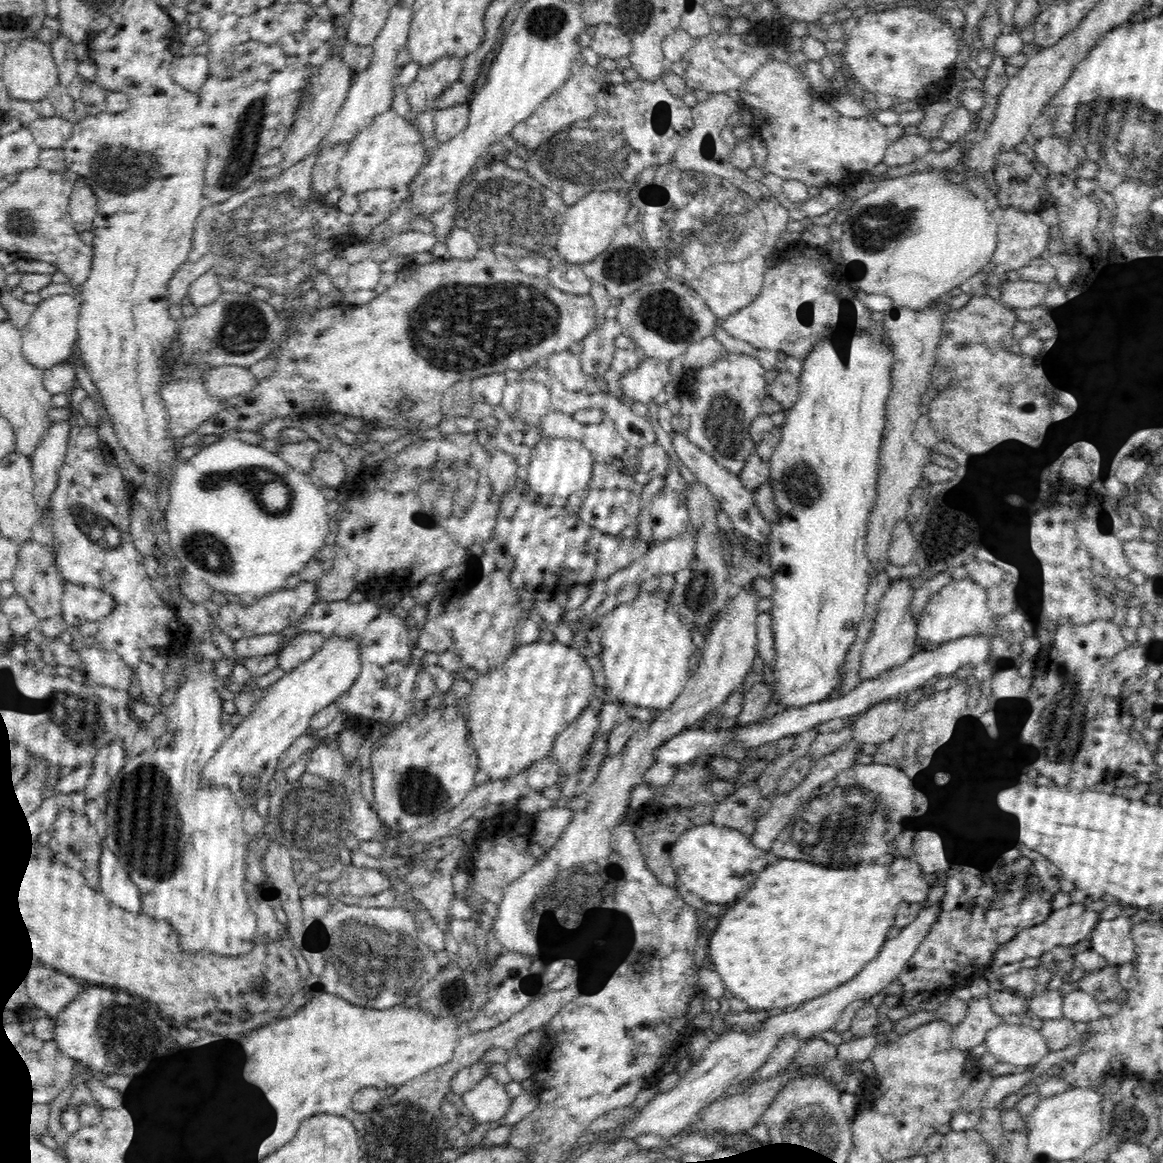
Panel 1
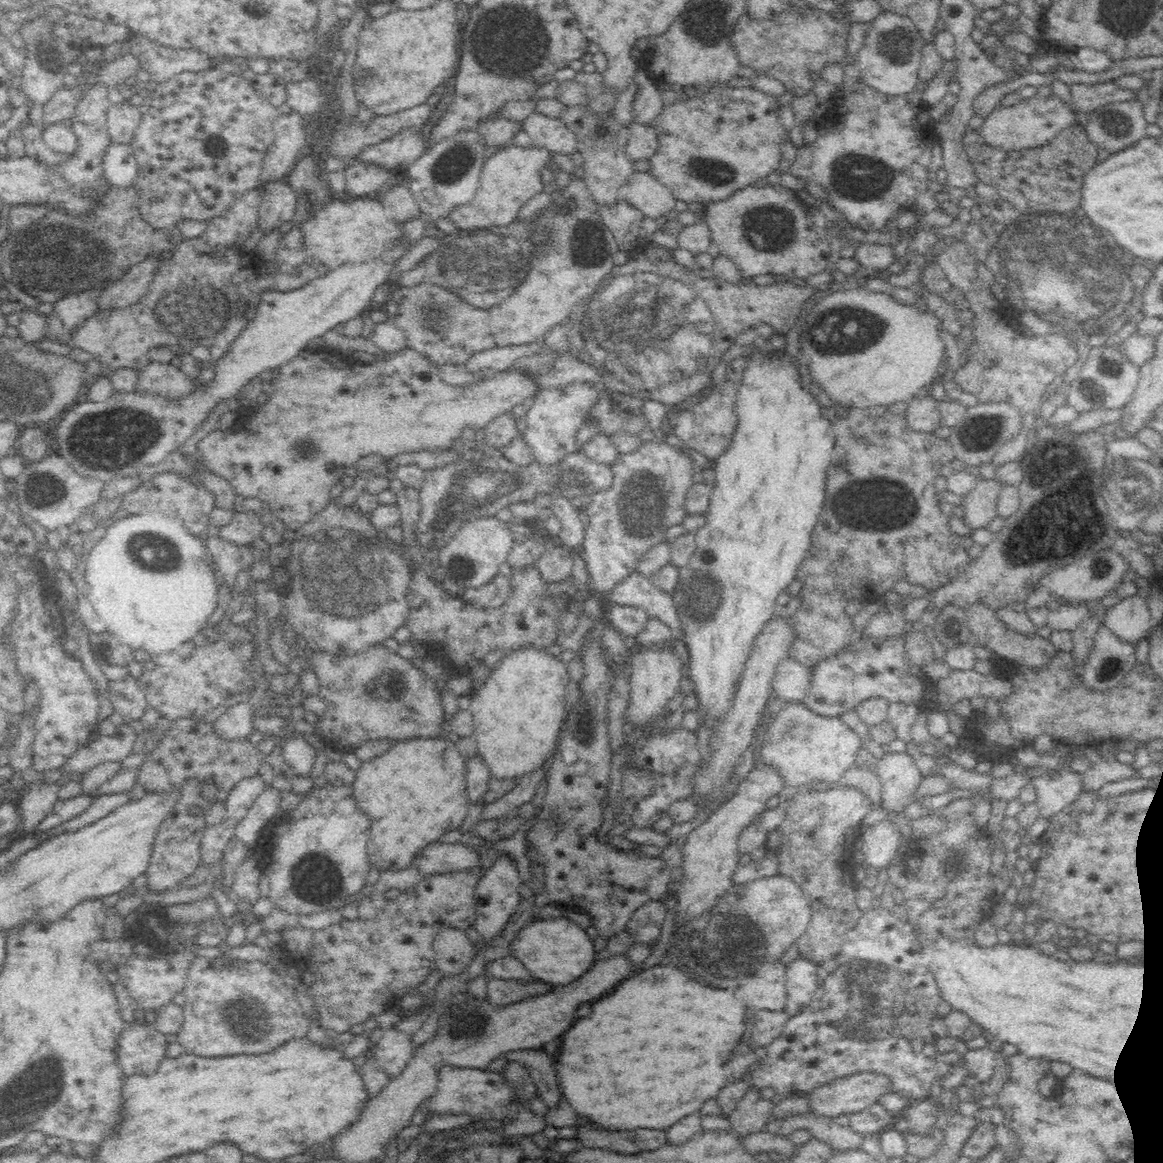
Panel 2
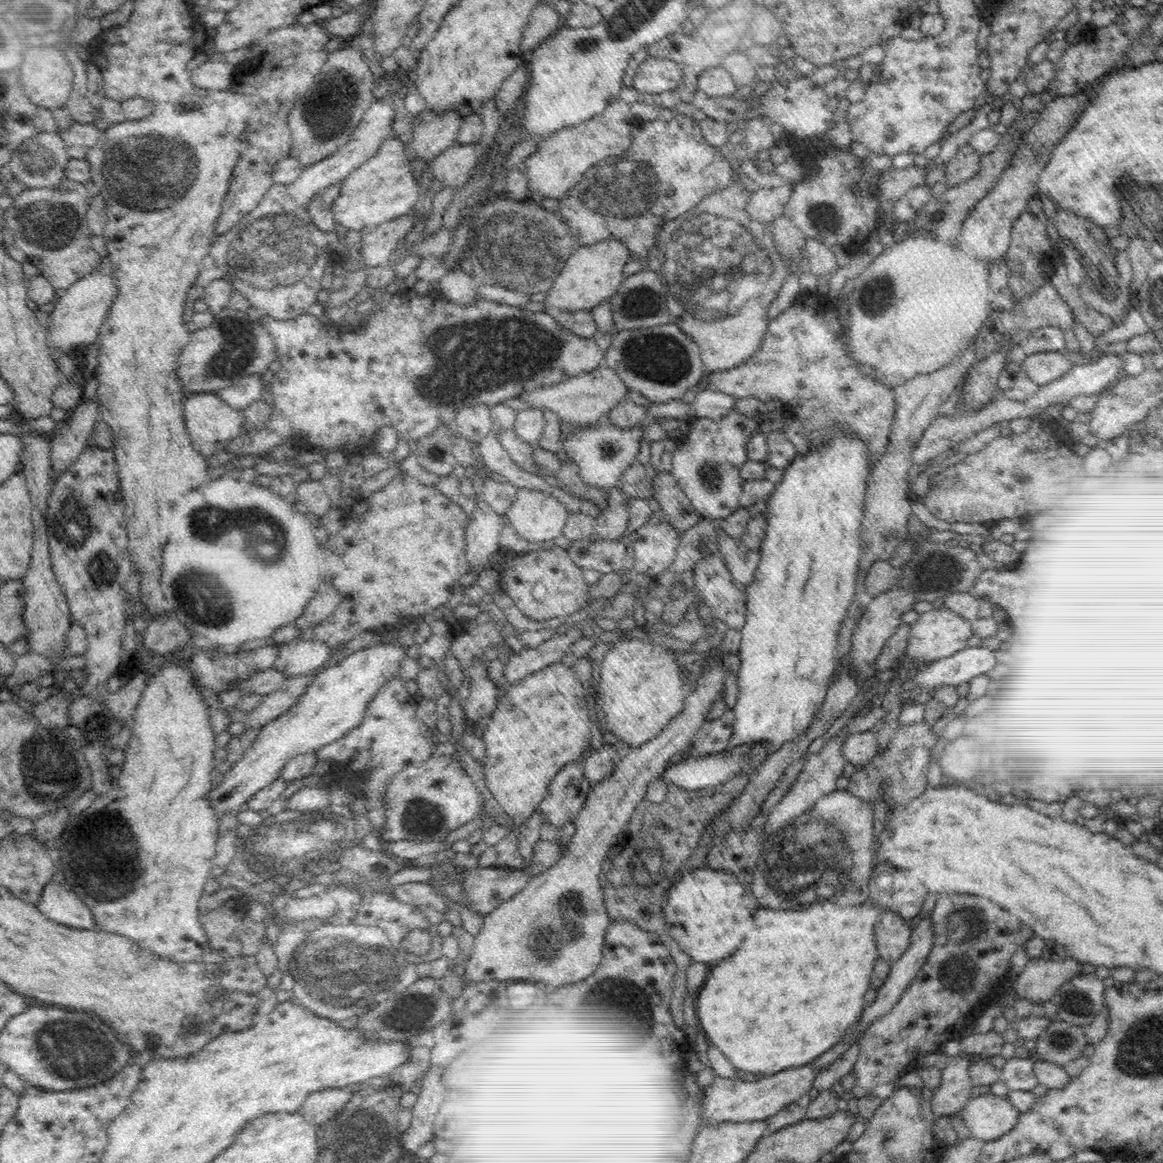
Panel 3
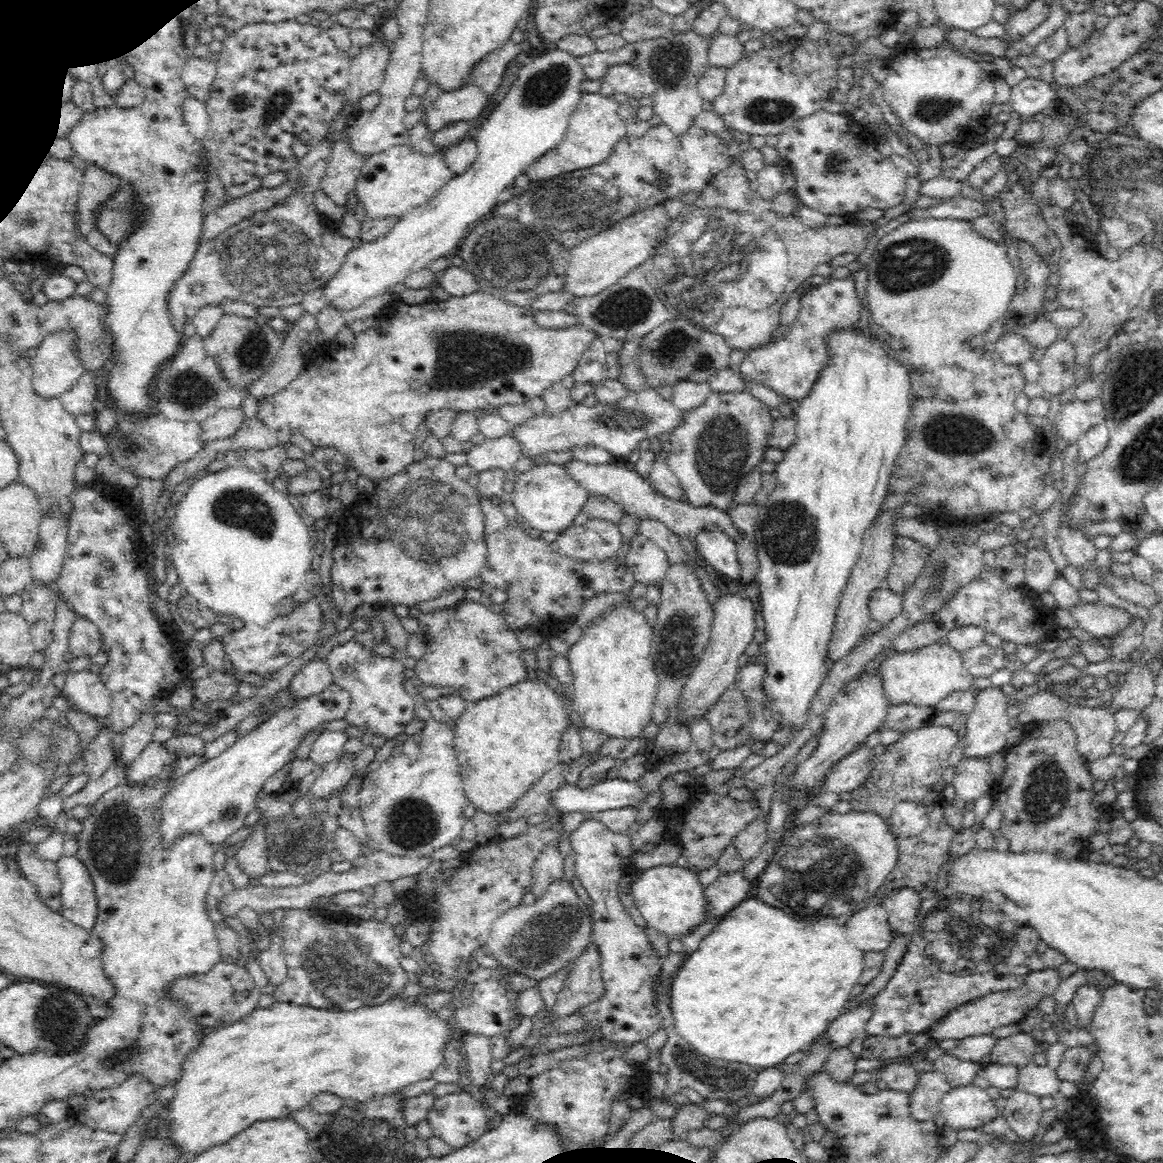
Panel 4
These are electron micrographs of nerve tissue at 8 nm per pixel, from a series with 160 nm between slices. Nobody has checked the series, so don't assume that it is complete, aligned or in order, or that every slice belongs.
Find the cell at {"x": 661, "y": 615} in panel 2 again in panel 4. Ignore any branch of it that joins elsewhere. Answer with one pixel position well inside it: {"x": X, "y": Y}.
{"x": 622, "y": 485}

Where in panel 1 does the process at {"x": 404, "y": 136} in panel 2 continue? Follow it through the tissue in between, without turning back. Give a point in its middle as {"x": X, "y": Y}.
{"x": 434, "y": 78}

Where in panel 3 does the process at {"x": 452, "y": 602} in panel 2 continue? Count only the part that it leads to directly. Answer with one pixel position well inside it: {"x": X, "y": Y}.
{"x": 545, "y": 584}

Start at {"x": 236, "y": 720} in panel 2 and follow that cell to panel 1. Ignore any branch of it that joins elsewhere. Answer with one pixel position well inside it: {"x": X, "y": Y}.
{"x": 306, "y": 646}

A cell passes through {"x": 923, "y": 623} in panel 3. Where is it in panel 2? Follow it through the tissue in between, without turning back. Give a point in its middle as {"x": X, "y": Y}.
{"x": 804, "y": 748}

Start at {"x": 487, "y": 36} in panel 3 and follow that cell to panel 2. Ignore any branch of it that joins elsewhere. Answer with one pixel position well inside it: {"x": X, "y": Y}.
{"x": 401, "y": 58}

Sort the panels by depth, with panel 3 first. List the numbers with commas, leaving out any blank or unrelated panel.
3, 1, 4, 2

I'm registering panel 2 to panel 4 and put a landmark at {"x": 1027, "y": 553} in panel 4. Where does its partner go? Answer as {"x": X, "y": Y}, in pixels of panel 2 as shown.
{"x": 941, "y": 624}

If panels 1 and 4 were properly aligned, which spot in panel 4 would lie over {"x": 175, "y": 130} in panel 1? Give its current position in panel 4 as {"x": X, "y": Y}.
{"x": 188, "y": 133}

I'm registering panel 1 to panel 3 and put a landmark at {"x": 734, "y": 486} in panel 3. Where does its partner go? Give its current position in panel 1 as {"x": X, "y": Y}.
{"x": 749, "y": 438}

